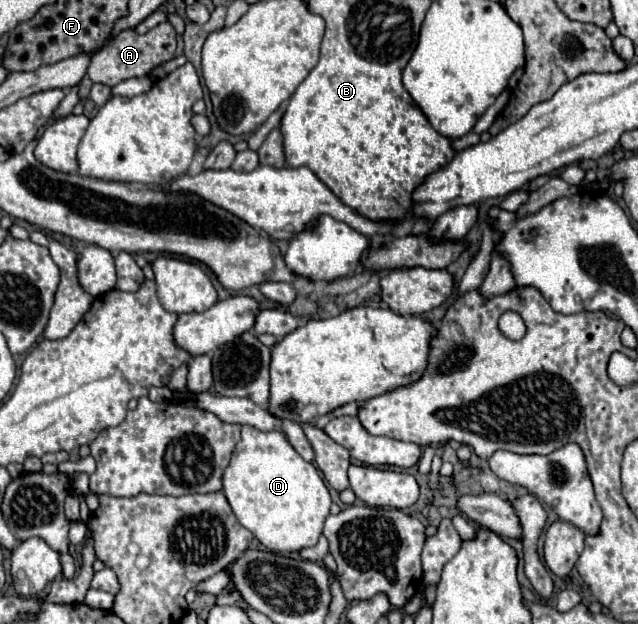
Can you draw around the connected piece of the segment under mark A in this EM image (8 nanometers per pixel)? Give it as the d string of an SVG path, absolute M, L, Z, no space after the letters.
M168 20L158 24L156 28L148 30L144 36L140 36L132 28L128 28L120 34L116 34L112 38L112 42L104 44L92 56L90 66L88 66L88 76L90 76L92 82L100 82L100 84L106 84L106 86L112 88L122 80L128 80L128 78L134 78L134 76L146 76L158 64L172 60L174 52L176 52L176 30Z

